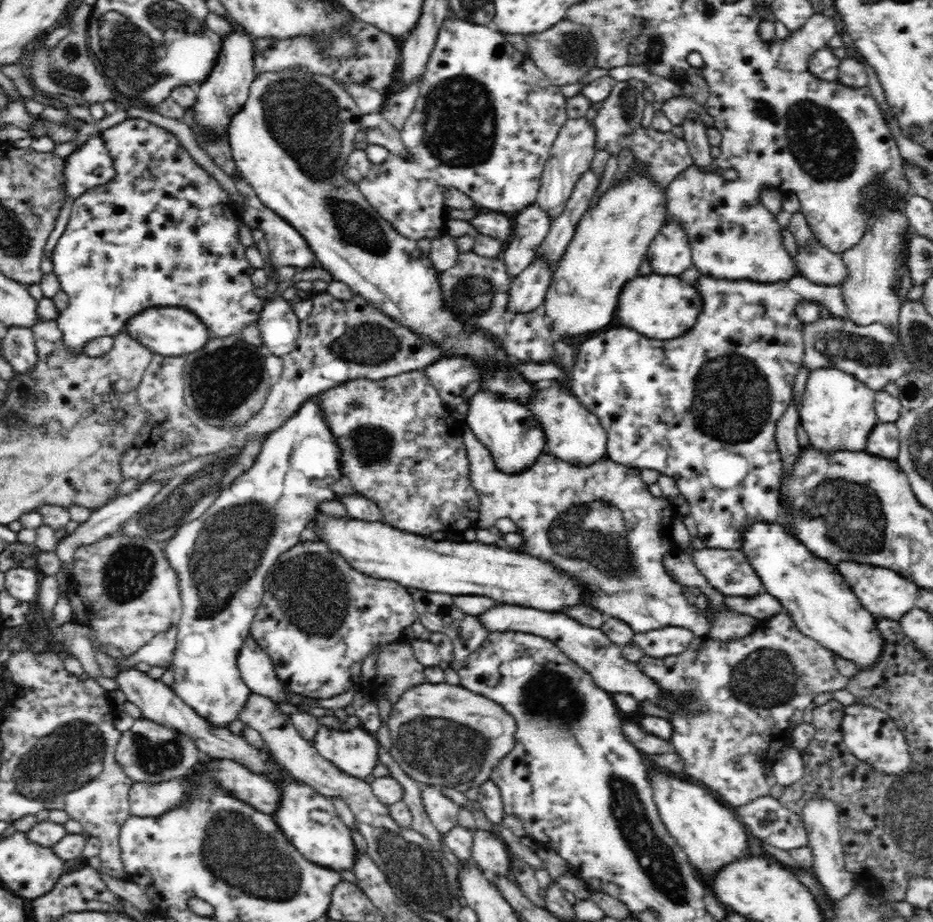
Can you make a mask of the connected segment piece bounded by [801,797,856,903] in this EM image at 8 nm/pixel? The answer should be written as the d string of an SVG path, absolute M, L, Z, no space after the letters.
M812 797L807 800L804 808L801 810L801 816L807 830L809 847L813 852L814 864L810 868L814 878L822 885L827 899L834 903L839 899L850 894L856 879L846 868L842 853L842 843L840 843L840 823L838 820L838 811L834 802L828 798Z

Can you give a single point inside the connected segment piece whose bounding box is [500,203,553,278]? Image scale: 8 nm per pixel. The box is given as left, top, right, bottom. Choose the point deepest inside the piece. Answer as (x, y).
(531, 225)

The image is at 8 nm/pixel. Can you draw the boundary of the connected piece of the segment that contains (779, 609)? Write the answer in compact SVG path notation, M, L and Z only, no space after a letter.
M755 594L751 597L728 597L724 600L725 610L732 610L739 614L753 616L758 621L762 618L771 618L771 615L776 615L784 612L783 606L771 594Z

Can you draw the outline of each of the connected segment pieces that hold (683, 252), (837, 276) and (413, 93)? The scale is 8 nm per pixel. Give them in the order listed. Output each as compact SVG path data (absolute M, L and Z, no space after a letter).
M676 219L666 220L649 244L646 257L657 274L680 276L692 267L691 242L685 227Z
M811 238L806 248L798 248L792 262L796 262L806 279L824 286L841 286L847 275L841 257L832 253L819 238Z
M419 82L406 84L402 91L392 93L386 96L385 103L381 108L384 118L392 123L396 129L401 132L406 119L414 110L417 96L419 95Z

